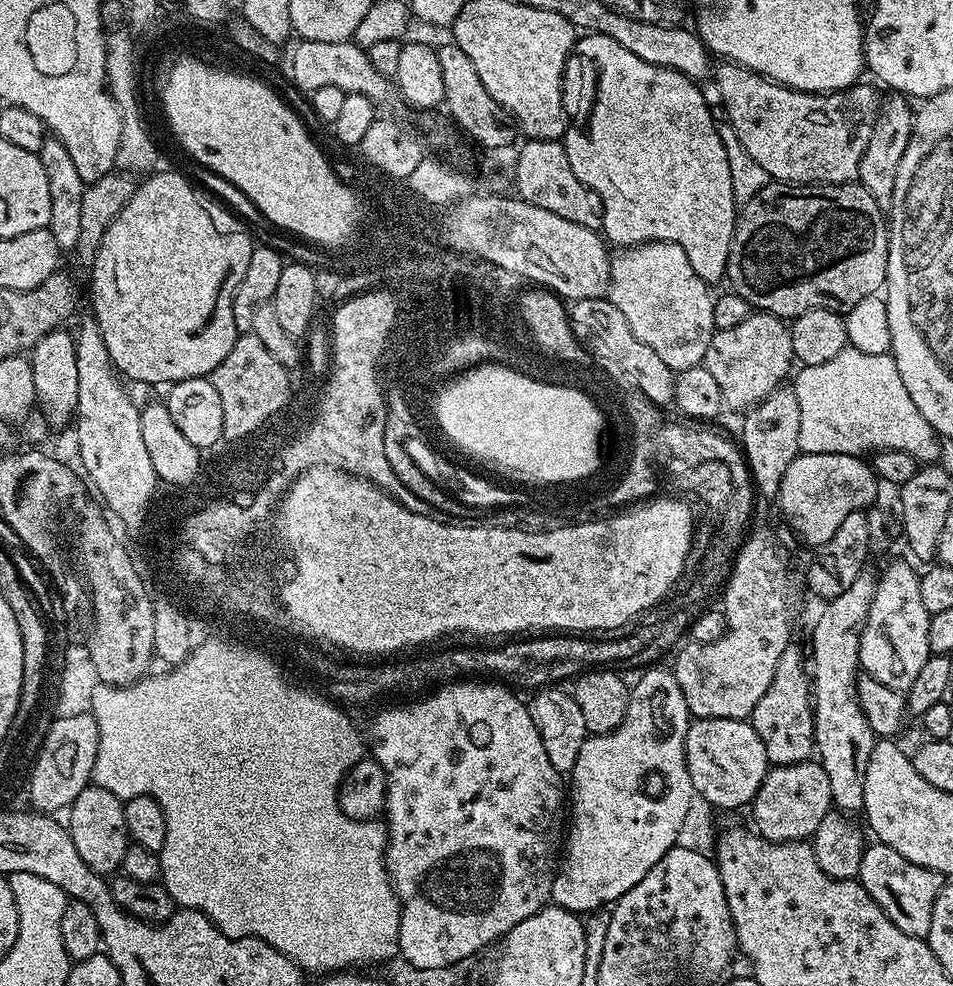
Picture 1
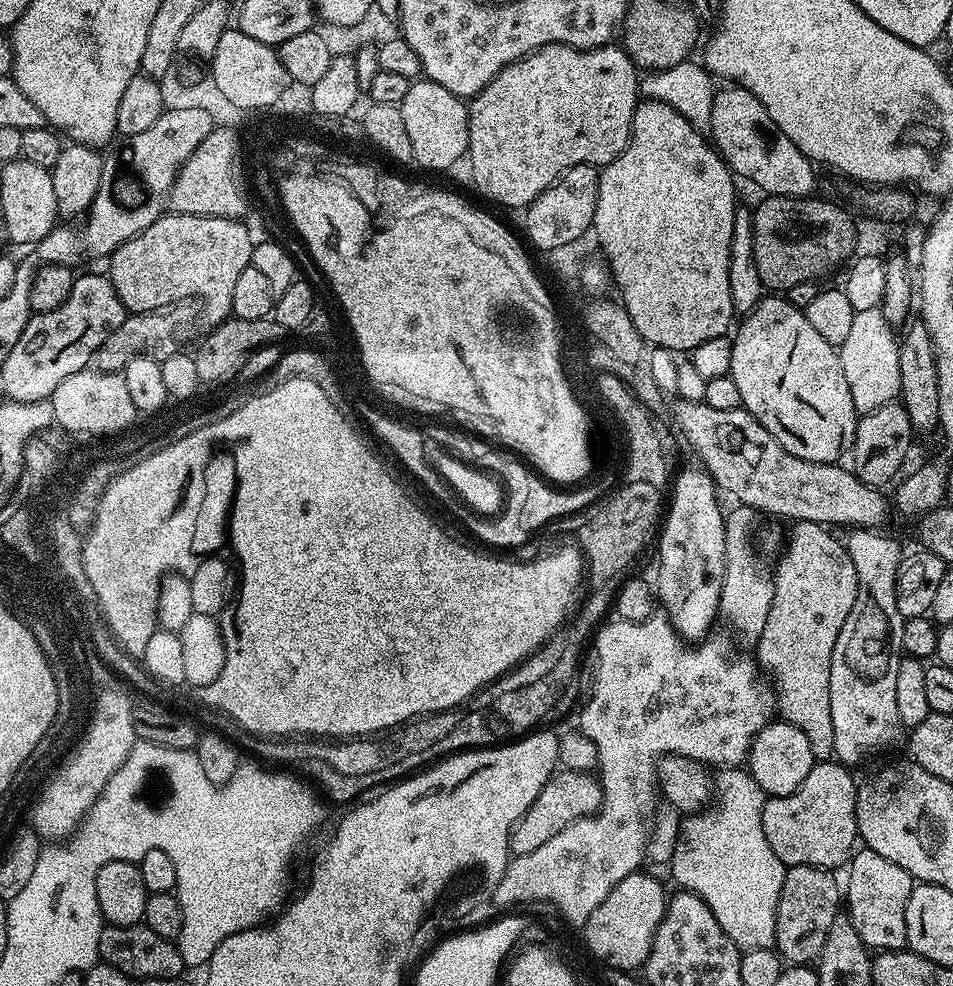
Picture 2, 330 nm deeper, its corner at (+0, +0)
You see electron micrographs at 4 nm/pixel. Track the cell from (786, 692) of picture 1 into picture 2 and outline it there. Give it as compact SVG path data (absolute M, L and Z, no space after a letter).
M797 520L791 525L792 533L787 533L784 553L774 568L774 602L762 634L754 645L754 659L765 673L772 675L774 704L782 715L783 723L798 726L810 741L810 750L817 761L824 762L833 755L834 725L830 712L830 664L834 644L854 606L858 594L858 575L851 561L847 547L831 536L823 524Z

